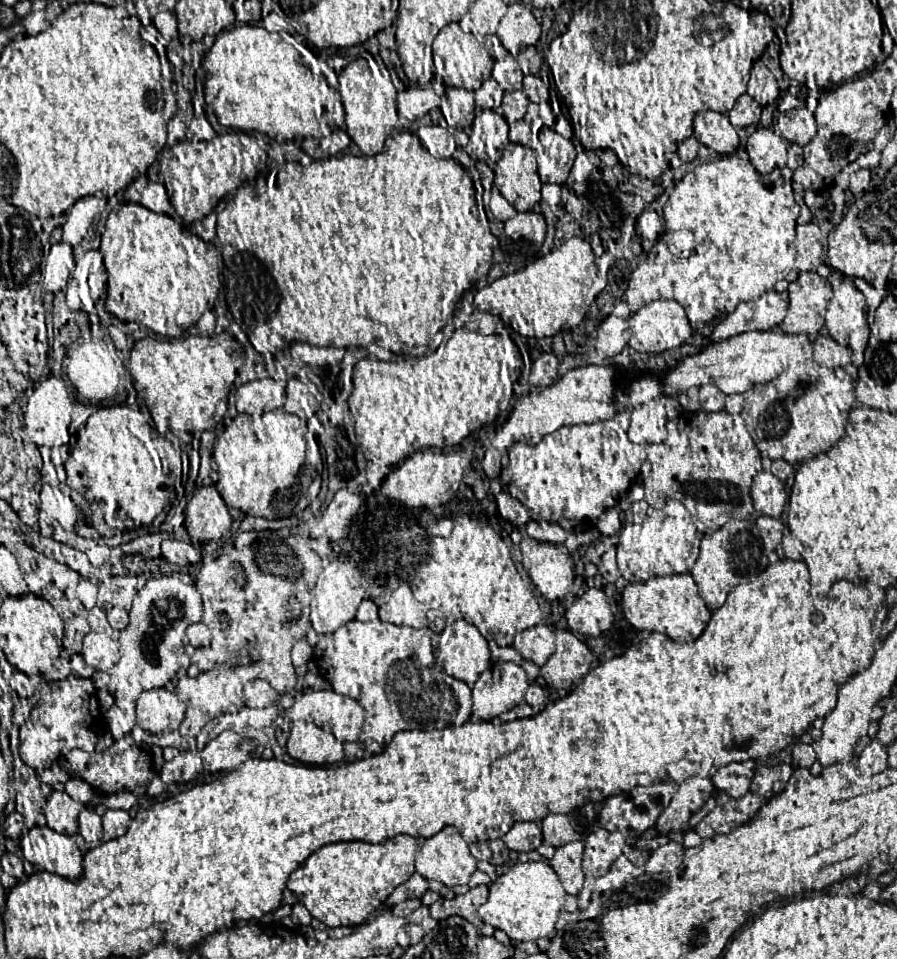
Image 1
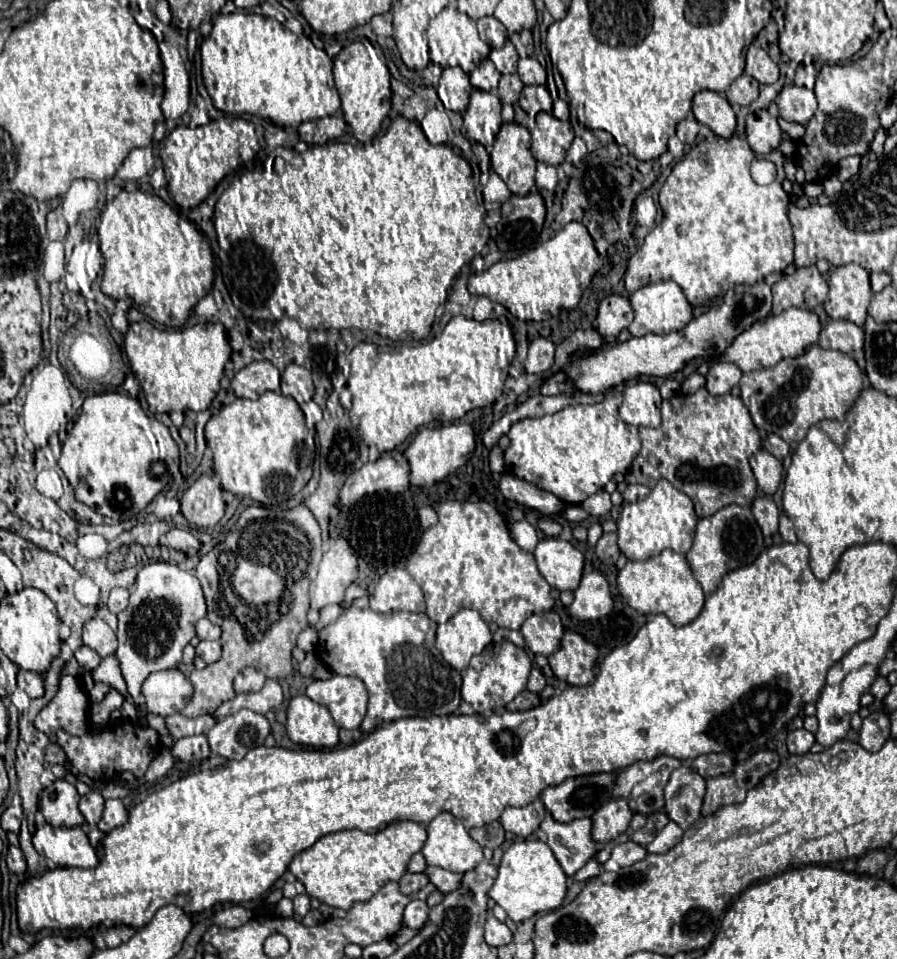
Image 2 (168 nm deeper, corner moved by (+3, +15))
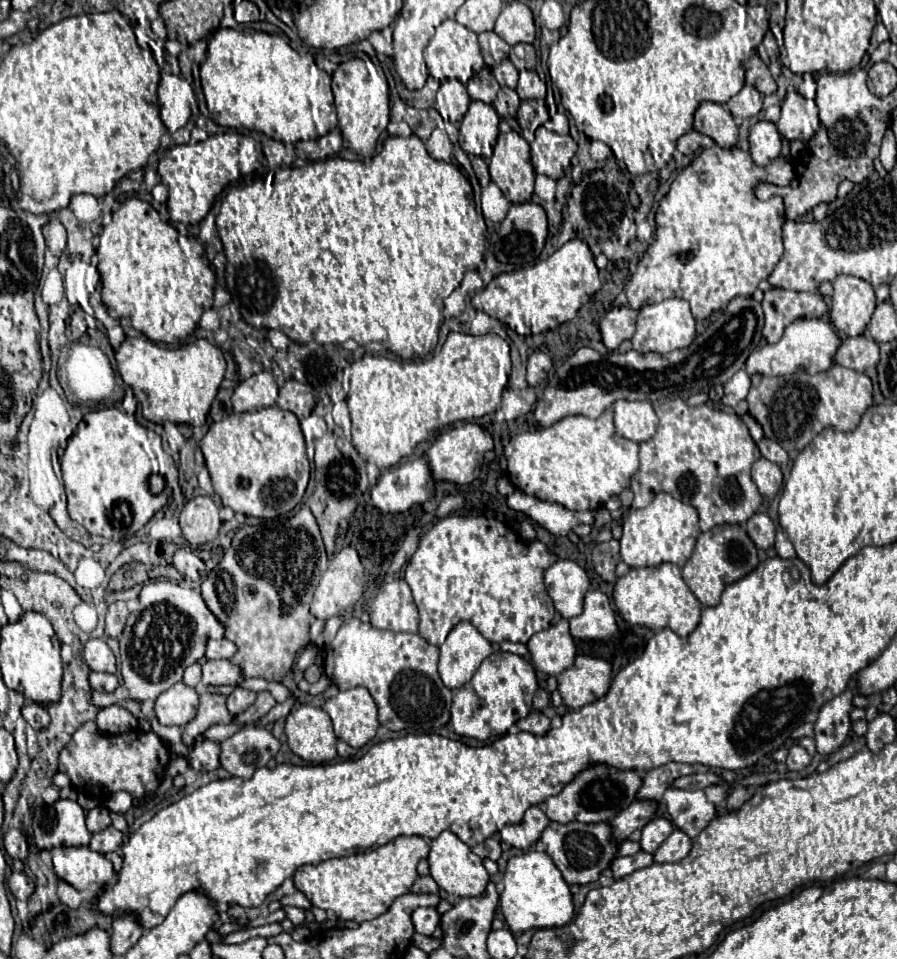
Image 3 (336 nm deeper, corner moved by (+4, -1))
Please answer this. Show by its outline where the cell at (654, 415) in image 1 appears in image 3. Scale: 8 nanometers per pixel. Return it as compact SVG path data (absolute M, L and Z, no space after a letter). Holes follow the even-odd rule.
M618 400L614 404L614 426L620 436L632 442L646 442L654 436L658 418L646 400Z

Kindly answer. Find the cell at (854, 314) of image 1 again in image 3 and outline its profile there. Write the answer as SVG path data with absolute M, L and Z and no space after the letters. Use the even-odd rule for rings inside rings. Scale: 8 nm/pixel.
M838 276L834 282L830 320L836 330L846 336L864 334L868 320L876 308L874 290L868 282L856 276Z

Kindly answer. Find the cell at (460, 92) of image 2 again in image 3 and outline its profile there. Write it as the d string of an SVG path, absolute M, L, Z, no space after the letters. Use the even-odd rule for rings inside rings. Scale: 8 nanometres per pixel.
M446 80L436 93L435 109L444 121L460 124L470 104L466 86L460 80Z

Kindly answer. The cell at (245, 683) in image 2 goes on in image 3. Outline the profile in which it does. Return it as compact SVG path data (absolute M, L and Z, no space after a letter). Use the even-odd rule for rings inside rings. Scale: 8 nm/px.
M238 686L238 688L228 696L228 710L236 716L236 714L244 712L248 706L252 706L254 700L256 700L256 692Z

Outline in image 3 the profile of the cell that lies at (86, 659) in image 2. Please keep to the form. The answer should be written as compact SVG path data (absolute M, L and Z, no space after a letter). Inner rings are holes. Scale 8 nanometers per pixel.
M90 672L88 676L90 686L94 690L102 690L102 692L114 692L118 688L118 678L114 674L106 674L106 672Z

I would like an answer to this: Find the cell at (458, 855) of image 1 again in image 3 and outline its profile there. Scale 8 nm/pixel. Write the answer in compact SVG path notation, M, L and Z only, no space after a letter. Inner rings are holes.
M444 830L438 838L430 842L430 876L438 884L438 888L446 890L454 896L480 896L488 884L488 872L482 866L482 858L478 858L454 832Z

